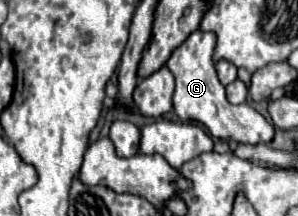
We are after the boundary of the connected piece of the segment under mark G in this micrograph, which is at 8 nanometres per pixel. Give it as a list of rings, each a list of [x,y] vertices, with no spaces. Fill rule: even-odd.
[[[194,31],[178,49],[172,51],[166,67],[176,77],[174,113],[182,121],[202,123],[214,139],[236,141],[236,143],[244,143],[244,145],[270,143],[276,135],[276,129],[274,129],[272,123],[268,123],[248,103],[240,103],[240,105],[228,103],[226,95],[224,95],[224,85],[218,81],[216,69],[214,69],[214,59],[212,59],[214,45],[216,45],[216,35],[214,33]]]

